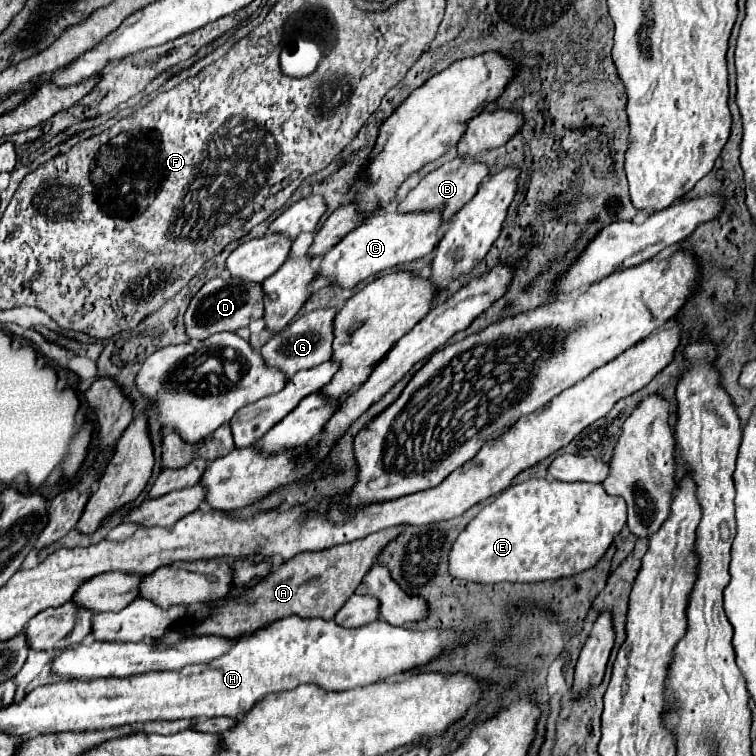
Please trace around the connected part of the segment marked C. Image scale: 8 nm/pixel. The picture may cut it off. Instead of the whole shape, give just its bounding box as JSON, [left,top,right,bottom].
[317,210,441,290]

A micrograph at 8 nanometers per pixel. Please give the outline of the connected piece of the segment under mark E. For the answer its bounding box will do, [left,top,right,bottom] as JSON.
[449,454,627,584]

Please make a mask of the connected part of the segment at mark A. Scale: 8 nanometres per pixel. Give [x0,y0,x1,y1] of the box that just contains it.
[195,526,407,638]

